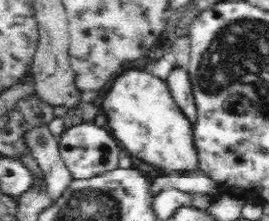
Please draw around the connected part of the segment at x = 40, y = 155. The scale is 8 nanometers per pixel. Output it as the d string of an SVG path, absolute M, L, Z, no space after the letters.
M43 125L29 132L25 141L44 172L44 190L53 204L74 179L60 155L58 140L51 135L48 126Z

